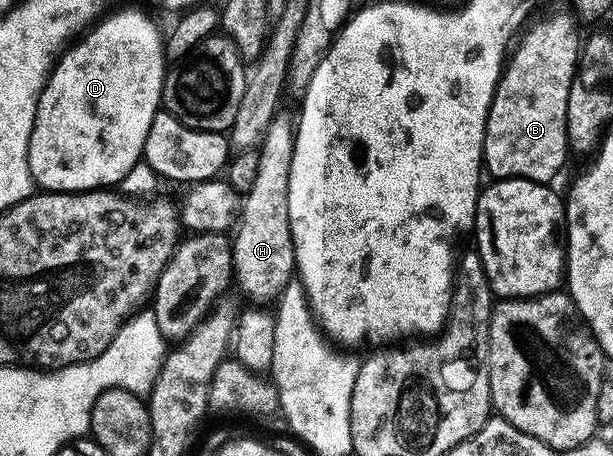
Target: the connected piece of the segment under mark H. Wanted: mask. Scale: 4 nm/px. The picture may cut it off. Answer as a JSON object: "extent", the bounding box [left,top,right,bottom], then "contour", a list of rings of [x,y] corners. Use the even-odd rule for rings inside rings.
{"extent":[232,117,296,304],"contour":[[[274,117],[262,141],[259,171],[256,172],[251,190],[241,199],[237,226],[232,234],[236,286],[254,304],[273,303],[281,297],[286,285],[296,274],[292,228],[288,220],[288,176],[292,168],[296,126],[291,119],[289,122],[282,117]]]}

